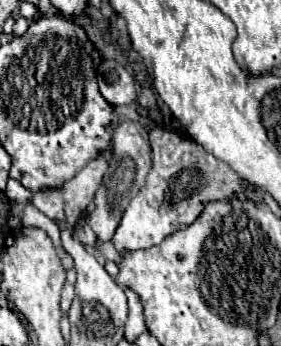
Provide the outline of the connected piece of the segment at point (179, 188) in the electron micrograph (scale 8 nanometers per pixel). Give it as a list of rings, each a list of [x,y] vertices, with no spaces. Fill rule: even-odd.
[[[155,126],[149,130],[149,142],[153,150],[153,168],[147,174],[145,186],[129,202],[123,212],[121,224],[115,230],[113,244],[119,252],[145,250],[159,244],[165,236],[193,224],[209,202],[229,200],[231,196],[243,194],[245,198],[261,204],[265,190],[249,184],[237,172],[233,172],[225,162],[217,160],[213,154],[205,152],[201,144],[179,132]]]

